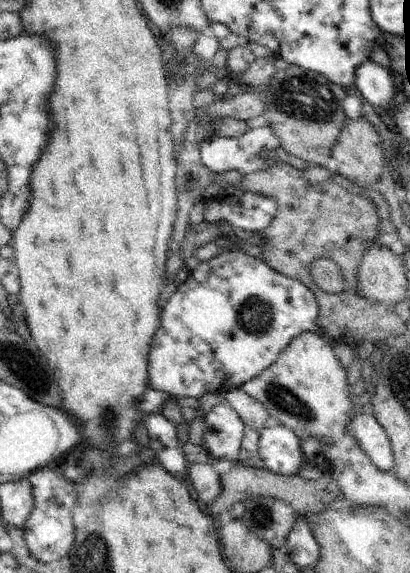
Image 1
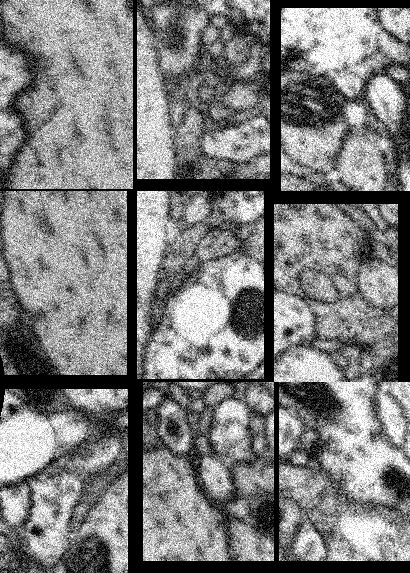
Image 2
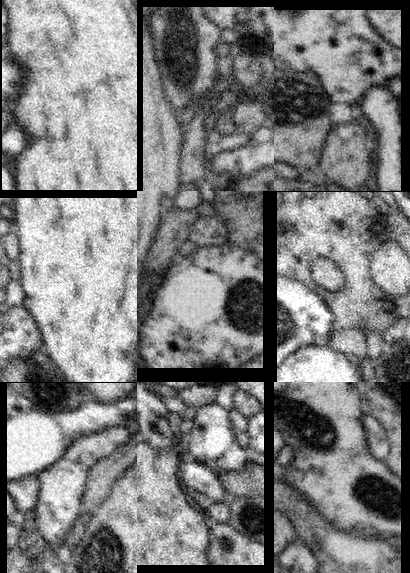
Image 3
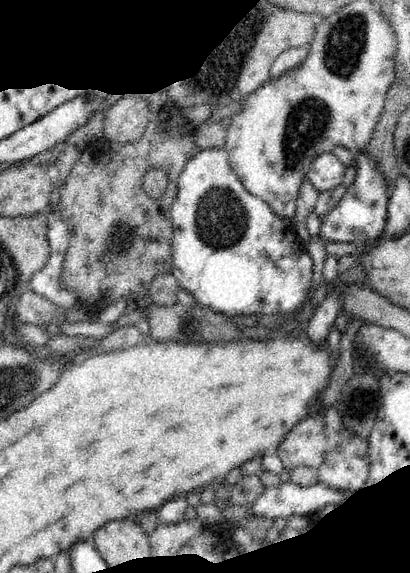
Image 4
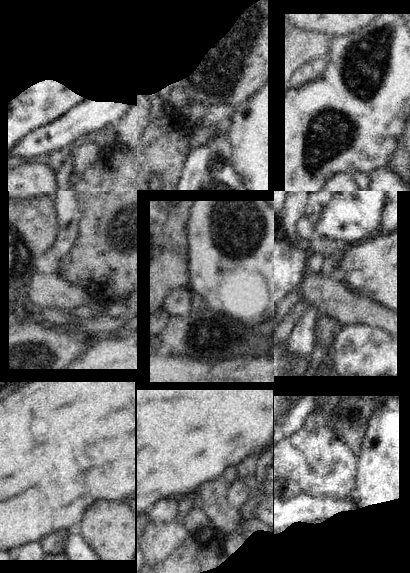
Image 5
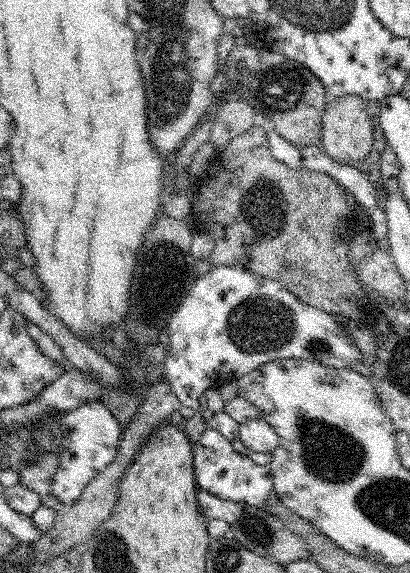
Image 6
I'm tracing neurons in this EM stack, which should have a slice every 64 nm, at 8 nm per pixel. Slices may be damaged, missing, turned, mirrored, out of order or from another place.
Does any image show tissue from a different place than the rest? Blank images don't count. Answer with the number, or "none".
none

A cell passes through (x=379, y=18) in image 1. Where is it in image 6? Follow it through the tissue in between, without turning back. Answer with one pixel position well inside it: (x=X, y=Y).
(x=390, y=5)

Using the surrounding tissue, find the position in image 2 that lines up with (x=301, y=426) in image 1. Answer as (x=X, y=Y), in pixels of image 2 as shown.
(x=310, y=409)

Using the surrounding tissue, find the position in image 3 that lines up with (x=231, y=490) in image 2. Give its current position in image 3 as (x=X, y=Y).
(x=213, y=490)

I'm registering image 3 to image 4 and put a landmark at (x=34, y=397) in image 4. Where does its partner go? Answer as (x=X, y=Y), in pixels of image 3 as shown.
(x=161, y=95)

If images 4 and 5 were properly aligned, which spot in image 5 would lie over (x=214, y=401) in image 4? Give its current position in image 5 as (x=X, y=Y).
(x=208, y=409)

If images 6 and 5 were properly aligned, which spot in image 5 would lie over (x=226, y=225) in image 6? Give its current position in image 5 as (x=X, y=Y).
(x=155, y=286)

